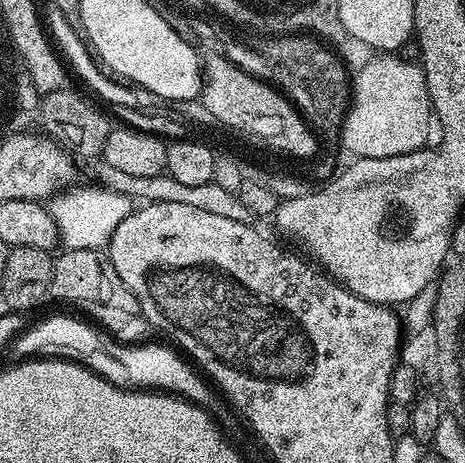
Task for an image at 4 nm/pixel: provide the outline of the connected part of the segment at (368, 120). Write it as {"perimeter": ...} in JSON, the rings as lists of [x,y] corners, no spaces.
{"perimeter":[[[373,55],[373,58],[352,78],[352,100],[340,127],[339,140],[353,152],[354,158],[383,159],[395,155],[407,155],[426,148],[429,141],[429,124],[434,124],[435,114],[429,103],[425,82],[425,70],[416,60],[404,61],[401,55]]]}

